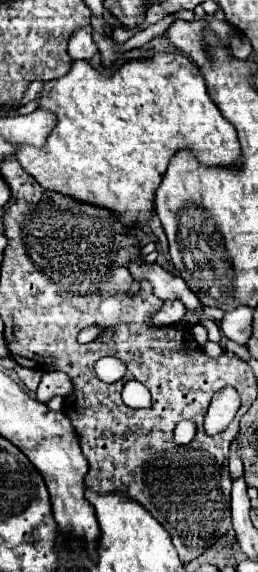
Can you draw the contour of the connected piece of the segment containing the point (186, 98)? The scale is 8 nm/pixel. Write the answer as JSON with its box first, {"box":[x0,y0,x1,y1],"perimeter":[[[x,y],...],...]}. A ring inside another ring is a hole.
{"box":[16,52,240,226],"perimeter":[[[156,52],[148,58],[128,60],[110,76],[98,72],[88,60],[74,60],[66,76],[44,82],[42,94],[38,96],[38,108],[52,112],[56,116],[56,126],[40,148],[18,144],[16,160],[40,186],[116,210],[124,224],[142,226],[148,222],[154,208],[154,190],[164,176],[174,150],[192,148],[196,158],[206,166],[234,166],[240,162],[240,144],[234,126],[210,100],[198,66],[180,52]]]}

